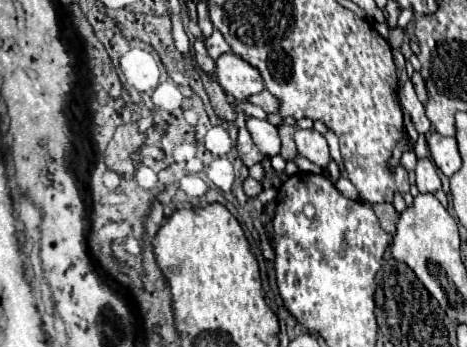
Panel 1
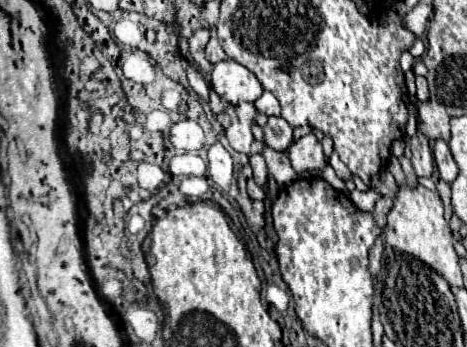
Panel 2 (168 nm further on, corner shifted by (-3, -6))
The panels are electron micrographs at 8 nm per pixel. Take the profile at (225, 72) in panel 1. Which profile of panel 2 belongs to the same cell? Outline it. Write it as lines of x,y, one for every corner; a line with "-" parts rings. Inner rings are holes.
224,59
212,69
212,87
226,103
238,105
242,101
254,103
262,95
262,85
252,71
246,71
240,63

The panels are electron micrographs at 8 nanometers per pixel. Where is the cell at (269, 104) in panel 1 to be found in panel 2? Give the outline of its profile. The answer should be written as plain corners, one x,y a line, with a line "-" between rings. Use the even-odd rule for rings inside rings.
264,91
256,101
254,101
254,107
258,113
264,113
264,115
280,115
280,103
278,99
270,93
270,91

